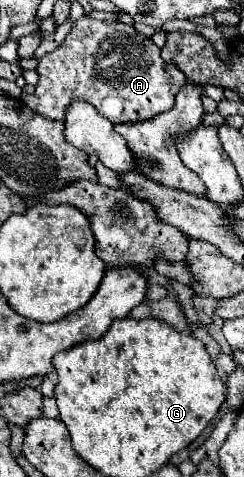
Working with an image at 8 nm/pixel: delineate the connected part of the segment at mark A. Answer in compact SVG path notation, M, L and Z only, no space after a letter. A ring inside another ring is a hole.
M81 17L73 23L73 29L67 33L65 41L51 53L43 55L37 65L39 83L35 85L35 95L23 97L25 105L29 105L35 113L45 115L49 119L65 119L67 107L73 101L87 101L91 103L99 115L107 117L111 123L133 123L151 119L163 111L169 111L175 95L187 83L183 73L175 69L175 65L165 65L159 47L147 39L139 37L139 33L121 21L95 21L91 17Z

